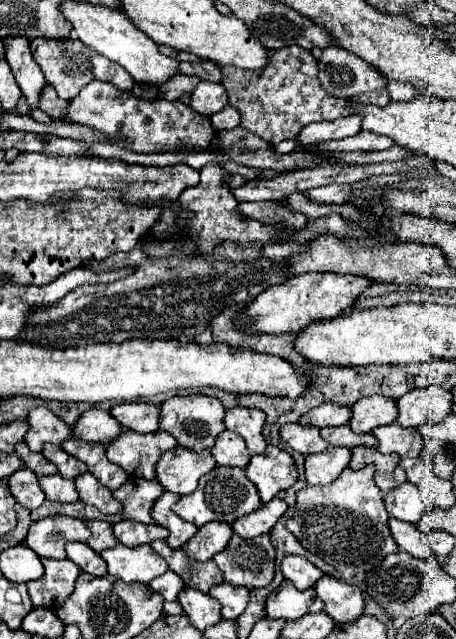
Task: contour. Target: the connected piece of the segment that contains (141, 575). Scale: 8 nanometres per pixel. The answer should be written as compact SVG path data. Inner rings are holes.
M118 544L100 554L108 564L108 574L120 578L122 582L150 584L152 578L164 574L168 564L160 554L156 554L148 544L138 548L128 548Z

